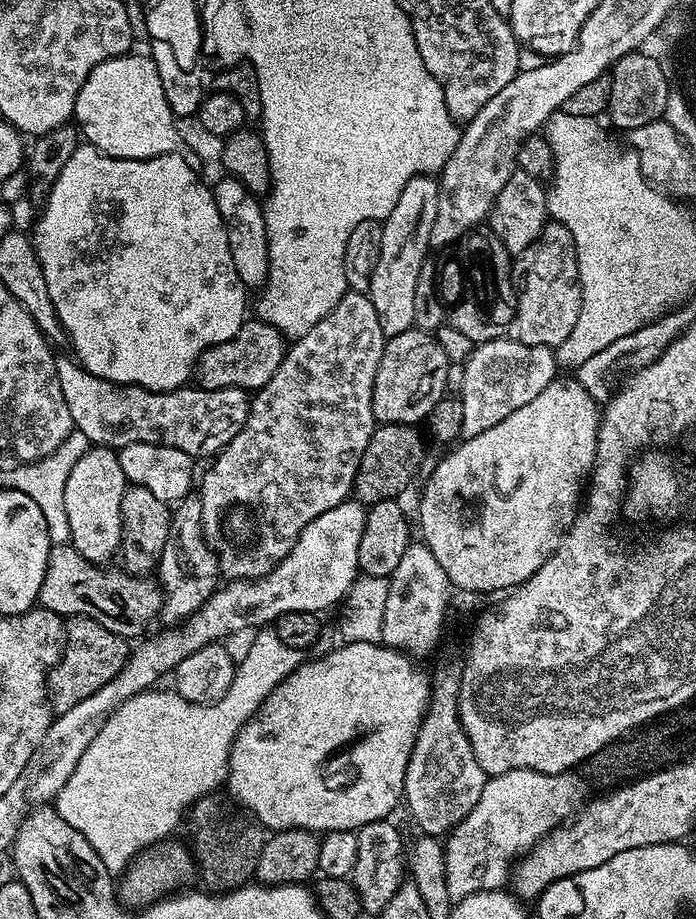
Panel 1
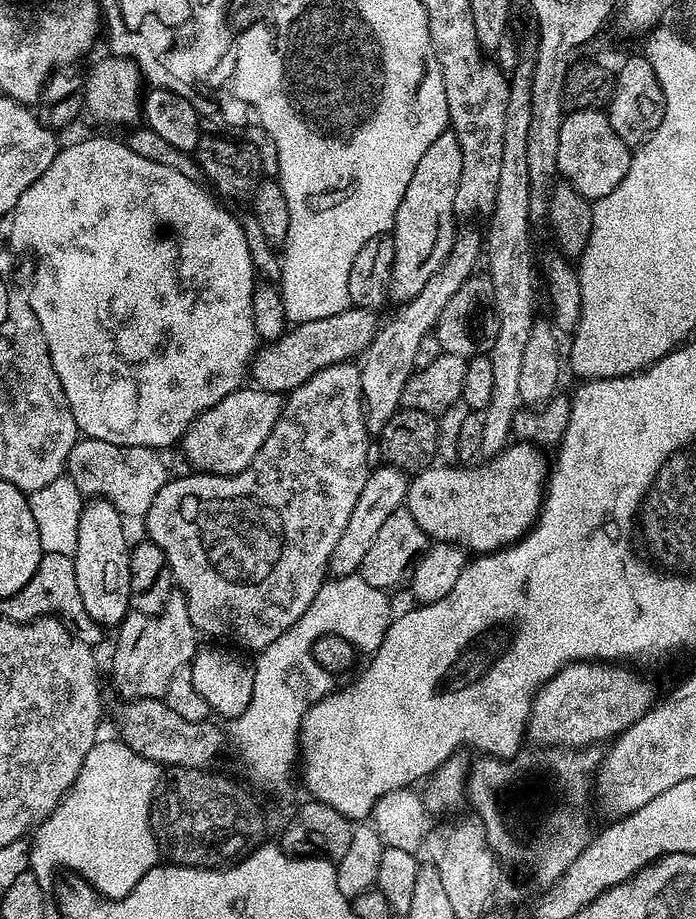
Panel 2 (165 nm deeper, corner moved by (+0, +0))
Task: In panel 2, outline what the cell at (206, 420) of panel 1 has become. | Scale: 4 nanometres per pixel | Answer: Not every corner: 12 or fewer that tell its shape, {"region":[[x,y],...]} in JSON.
{"region":[[241,386],[196,419],[193,469],[233,476],[254,462],[282,396]]}

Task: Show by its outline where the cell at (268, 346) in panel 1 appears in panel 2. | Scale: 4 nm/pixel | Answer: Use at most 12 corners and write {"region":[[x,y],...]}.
{"region":[[350,306],[289,327],[252,357],[251,383],[287,394],[376,337]]}

